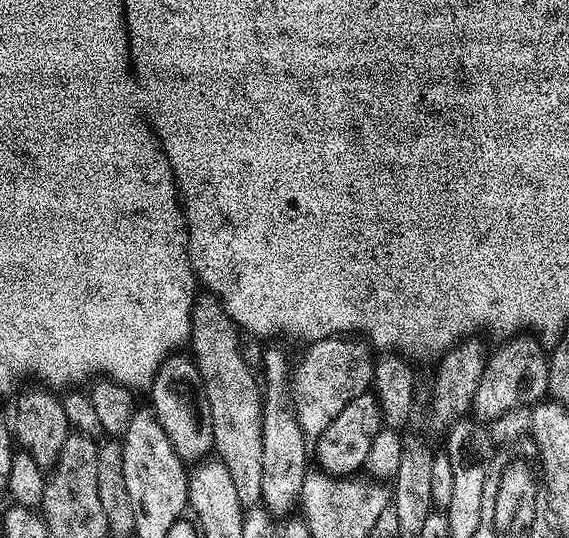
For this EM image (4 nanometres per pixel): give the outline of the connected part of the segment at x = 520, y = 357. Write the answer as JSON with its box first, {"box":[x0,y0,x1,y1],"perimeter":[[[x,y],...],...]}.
{"box":[473,335,549,419],"perimeter":[[[516,335],[504,340],[502,344],[503,346],[496,353],[494,350],[487,360],[485,375],[477,389],[473,406],[476,418],[494,419],[515,408],[534,406],[548,396],[549,357],[545,352],[544,342],[535,335]]]}

